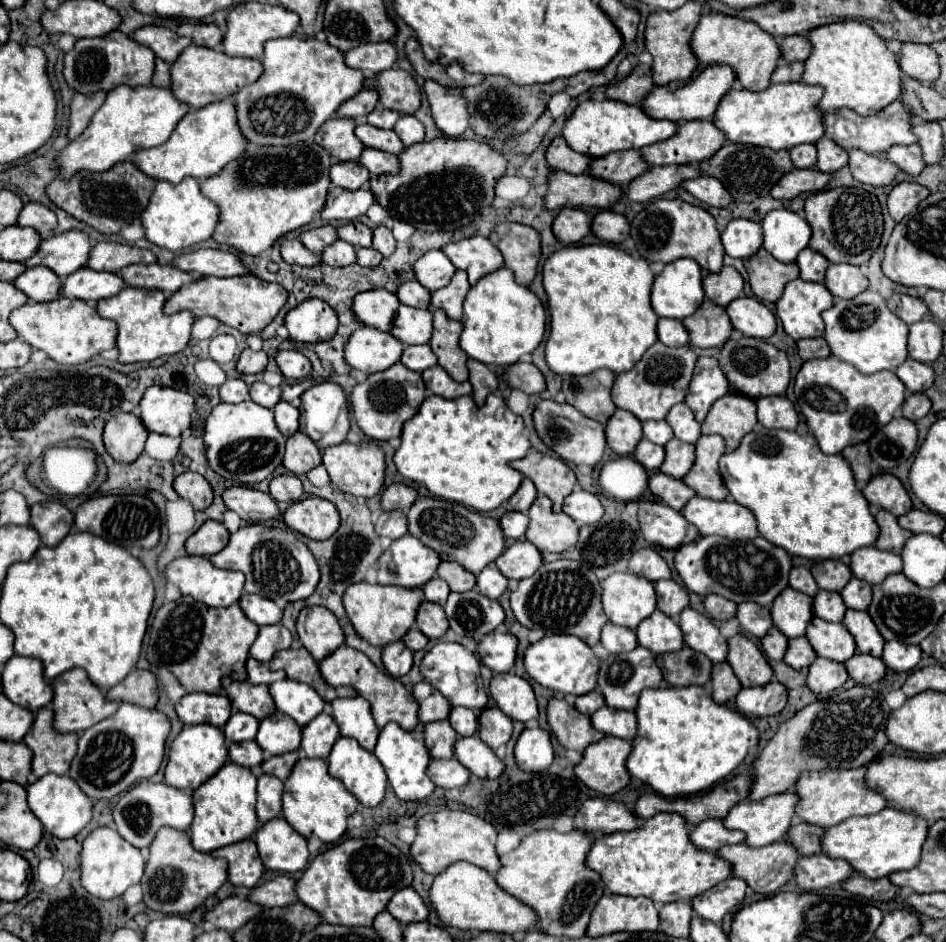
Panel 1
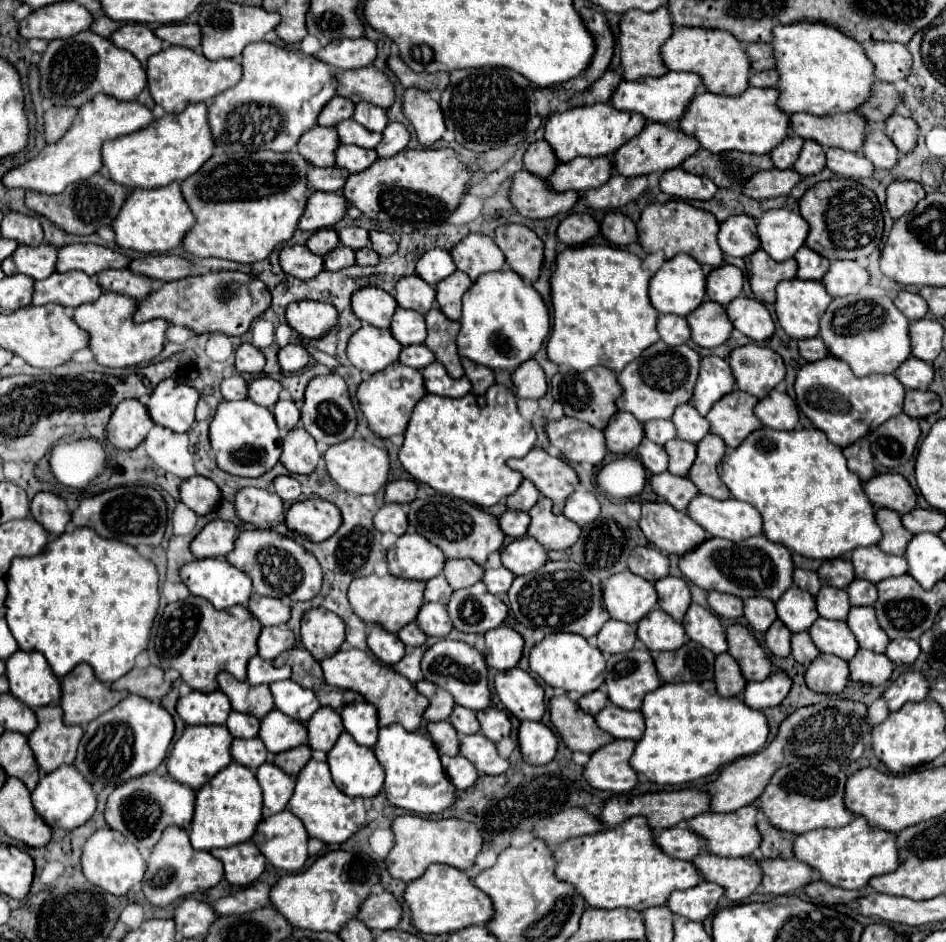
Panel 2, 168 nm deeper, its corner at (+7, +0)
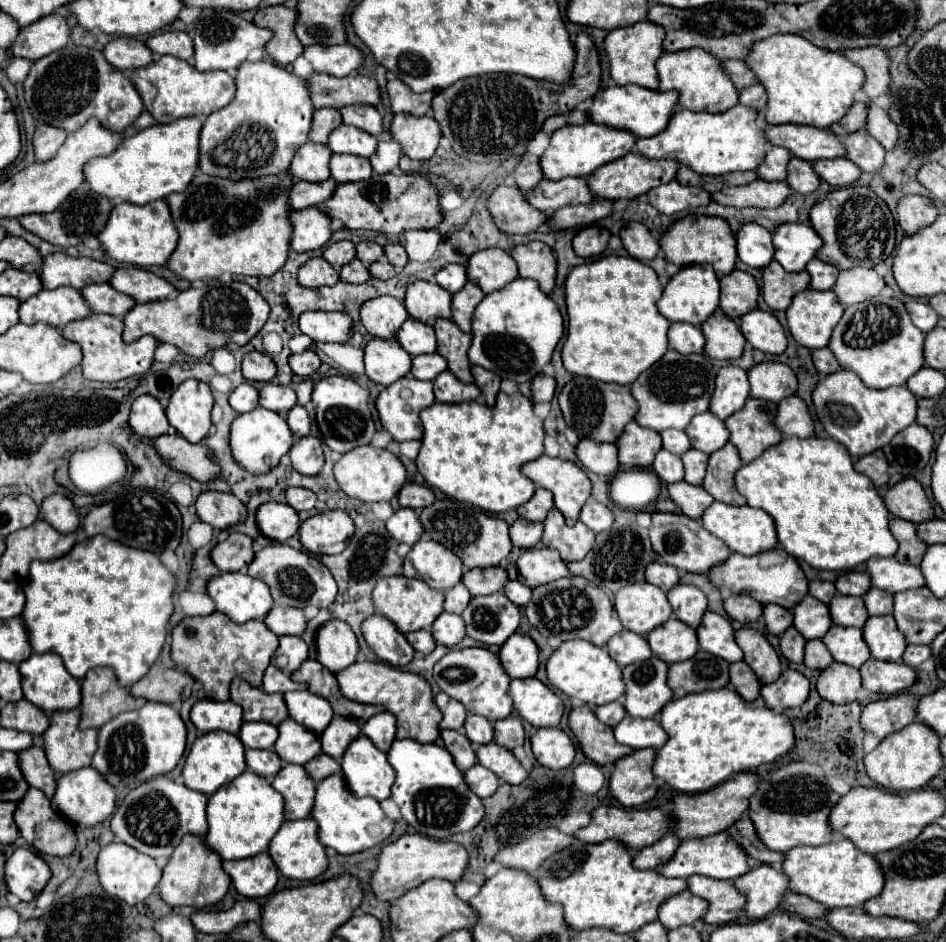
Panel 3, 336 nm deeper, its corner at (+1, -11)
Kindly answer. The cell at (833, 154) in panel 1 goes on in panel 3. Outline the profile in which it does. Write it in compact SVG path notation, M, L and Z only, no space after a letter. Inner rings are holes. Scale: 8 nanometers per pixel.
M792 158L788 164L786 182L798 194L812 194L818 188L820 178L818 178L818 174L814 174L812 162L802 160L802 158Z

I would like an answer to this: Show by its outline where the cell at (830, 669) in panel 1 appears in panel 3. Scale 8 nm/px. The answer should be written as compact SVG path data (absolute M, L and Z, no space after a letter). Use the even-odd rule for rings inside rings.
M832 662L824 668L816 680L816 690L820 698L832 704L848 704L858 698L860 692L860 672L852 666Z

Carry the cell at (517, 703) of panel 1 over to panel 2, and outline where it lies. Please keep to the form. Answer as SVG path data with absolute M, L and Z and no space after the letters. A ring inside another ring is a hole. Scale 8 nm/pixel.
M514 667L494 679L494 689L504 707L520 721L540 721L546 713L544 687L526 671Z

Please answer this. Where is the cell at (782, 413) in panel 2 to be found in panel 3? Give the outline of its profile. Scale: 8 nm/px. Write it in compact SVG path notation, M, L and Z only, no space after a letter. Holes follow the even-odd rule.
M790 396L778 404L774 426L784 436L796 436L796 438L810 438L814 432L808 406L798 396Z

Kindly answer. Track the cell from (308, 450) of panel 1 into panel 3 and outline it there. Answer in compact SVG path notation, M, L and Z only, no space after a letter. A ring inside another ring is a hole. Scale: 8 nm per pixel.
M314 436L300 438L294 448L290 450L290 462L292 468L304 476L316 476L322 466L324 466L324 454L322 454L322 444Z

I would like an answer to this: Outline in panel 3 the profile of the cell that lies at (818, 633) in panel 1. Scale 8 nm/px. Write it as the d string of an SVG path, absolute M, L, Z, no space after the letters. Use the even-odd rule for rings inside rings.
M832 626L822 638L822 642L826 644L836 662L848 664L852 668L860 668L870 658L870 650L862 638L860 628Z

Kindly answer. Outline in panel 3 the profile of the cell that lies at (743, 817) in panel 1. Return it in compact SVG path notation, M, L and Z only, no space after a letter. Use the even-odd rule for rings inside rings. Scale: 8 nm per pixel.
M718 832L706 838L682 840L674 858L668 864L664 864L660 870L668 878L688 878L692 874L704 874L704 876L720 878L720 880L736 880L744 876L746 872L750 872L750 866L748 866L746 850L728 832Z

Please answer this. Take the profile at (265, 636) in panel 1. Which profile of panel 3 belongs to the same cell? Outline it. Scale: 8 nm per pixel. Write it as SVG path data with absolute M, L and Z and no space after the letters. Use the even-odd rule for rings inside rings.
M280 636L280 646L270 664L286 674L292 674L308 658L308 646L300 636Z

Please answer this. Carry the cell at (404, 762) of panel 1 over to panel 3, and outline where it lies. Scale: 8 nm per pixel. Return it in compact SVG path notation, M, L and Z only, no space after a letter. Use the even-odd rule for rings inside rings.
M394 740L388 750L388 762L396 772L396 782L392 786L392 800L398 804L402 818L420 834L434 840L448 840L452 834L472 830L484 816L484 806L478 796L466 788L462 772L456 768L450 752L438 744L420 744L414 740Z

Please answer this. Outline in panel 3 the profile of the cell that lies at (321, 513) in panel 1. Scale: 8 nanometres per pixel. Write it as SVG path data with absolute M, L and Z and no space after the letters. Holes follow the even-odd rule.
M330 510L310 516L300 524L298 538L302 546L312 554L340 554L350 536L354 534L354 522L344 510Z

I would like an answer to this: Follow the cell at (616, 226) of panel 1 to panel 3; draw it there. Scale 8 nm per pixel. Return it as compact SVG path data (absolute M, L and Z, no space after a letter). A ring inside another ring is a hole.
M640 222L626 224L620 230L620 238L622 238L622 244L624 244L626 252L632 258L638 258L638 260L652 260L658 254L658 250L660 250L658 240Z

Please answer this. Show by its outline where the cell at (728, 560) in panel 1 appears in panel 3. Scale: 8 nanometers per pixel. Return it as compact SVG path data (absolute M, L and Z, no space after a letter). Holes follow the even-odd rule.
M774 550L774 566L762 566L760 554L744 556L744 554L730 554L724 562L716 564L708 574L710 582L716 588L728 588L732 594L748 594L760 604L778 604L786 610L794 610L794 606L808 594L808 580L800 570L794 556L776 552Z

